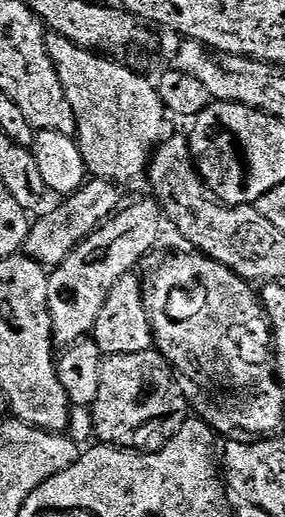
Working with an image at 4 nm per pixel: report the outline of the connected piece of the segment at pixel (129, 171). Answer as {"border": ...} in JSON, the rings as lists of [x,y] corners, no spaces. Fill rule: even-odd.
{"border":[[[51,33],[46,39],[46,49],[54,62],[60,78],[65,100],[72,107],[78,148],[85,160],[87,173],[100,180],[123,184],[140,177],[147,171],[153,148],[164,139],[166,111],[152,80],[138,76],[119,61],[98,55],[89,49],[76,46],[66,38]]]}

